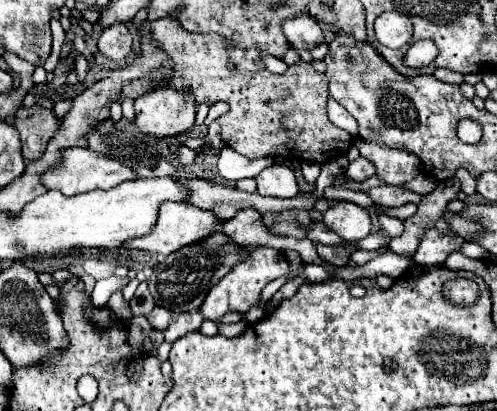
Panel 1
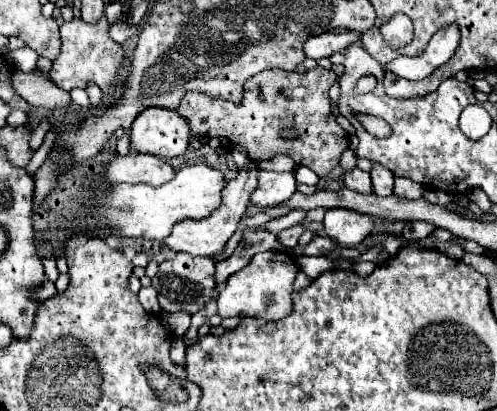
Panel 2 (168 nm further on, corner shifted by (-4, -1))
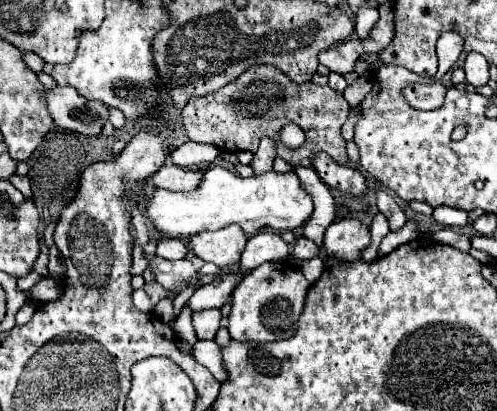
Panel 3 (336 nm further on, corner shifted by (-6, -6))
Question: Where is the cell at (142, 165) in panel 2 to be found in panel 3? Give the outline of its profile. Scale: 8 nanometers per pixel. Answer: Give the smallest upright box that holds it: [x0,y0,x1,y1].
[148,161,202,191]

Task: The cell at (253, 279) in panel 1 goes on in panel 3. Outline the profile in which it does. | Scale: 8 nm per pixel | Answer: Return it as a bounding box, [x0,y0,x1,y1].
[228,263,310,341]

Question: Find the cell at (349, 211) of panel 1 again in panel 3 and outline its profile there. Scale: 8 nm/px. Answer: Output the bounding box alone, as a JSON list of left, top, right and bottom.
[324,217,370,261]

